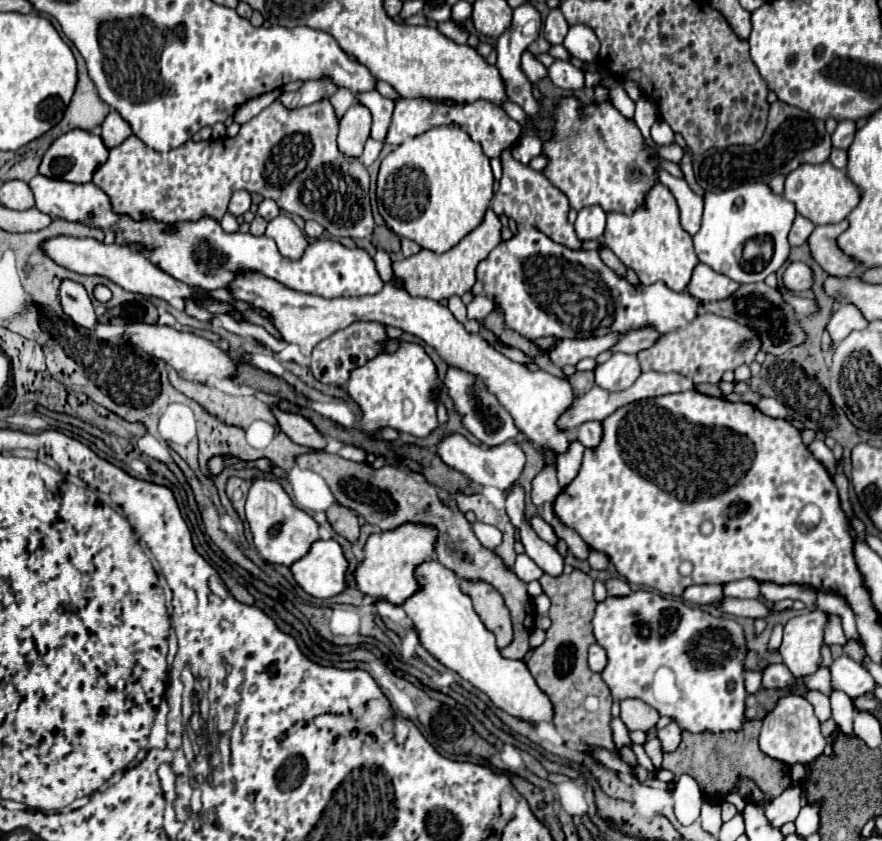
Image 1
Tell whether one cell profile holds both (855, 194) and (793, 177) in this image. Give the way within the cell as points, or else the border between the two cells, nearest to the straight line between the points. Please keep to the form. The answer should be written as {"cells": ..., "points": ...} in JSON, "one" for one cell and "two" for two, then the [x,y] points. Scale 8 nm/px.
{"cells":"one","points":[[809,184],[799,172]]}

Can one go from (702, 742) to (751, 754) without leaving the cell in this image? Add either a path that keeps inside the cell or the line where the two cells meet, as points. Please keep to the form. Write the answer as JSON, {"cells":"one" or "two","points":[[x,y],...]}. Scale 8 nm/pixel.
{"cells":"one","points":[[727,746]]}

